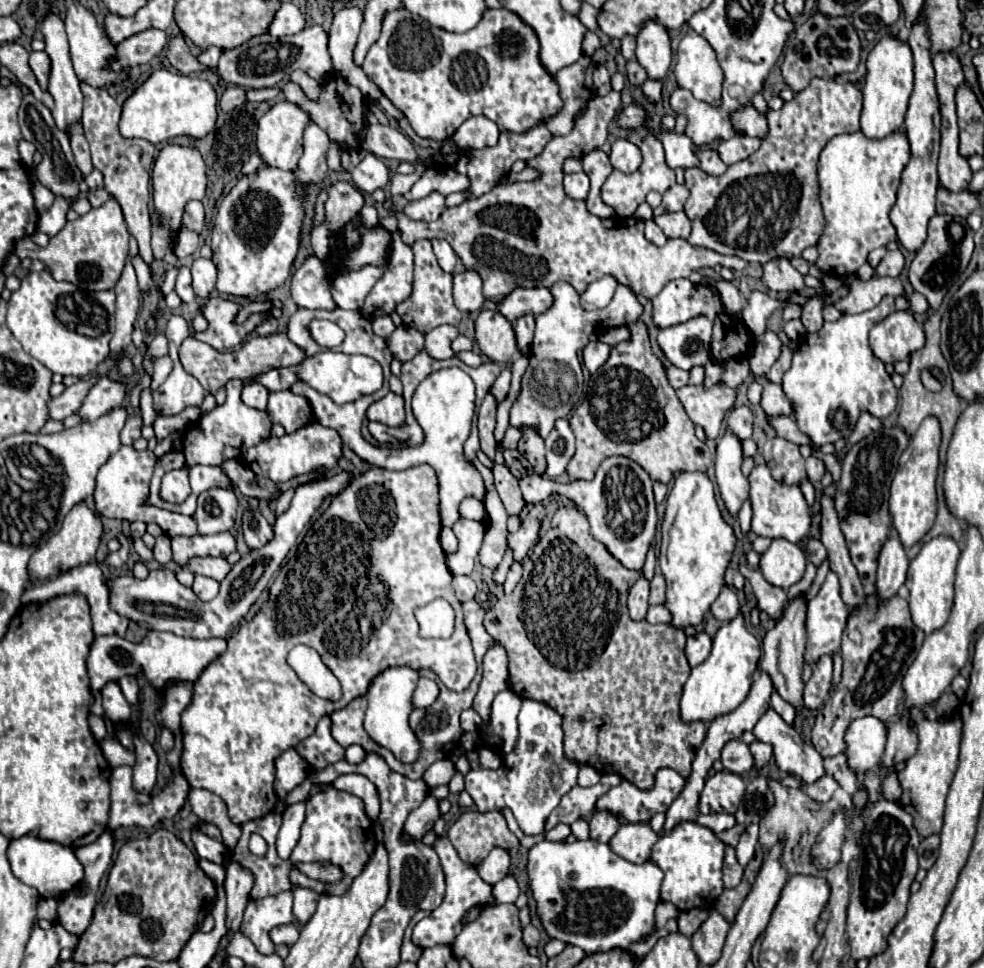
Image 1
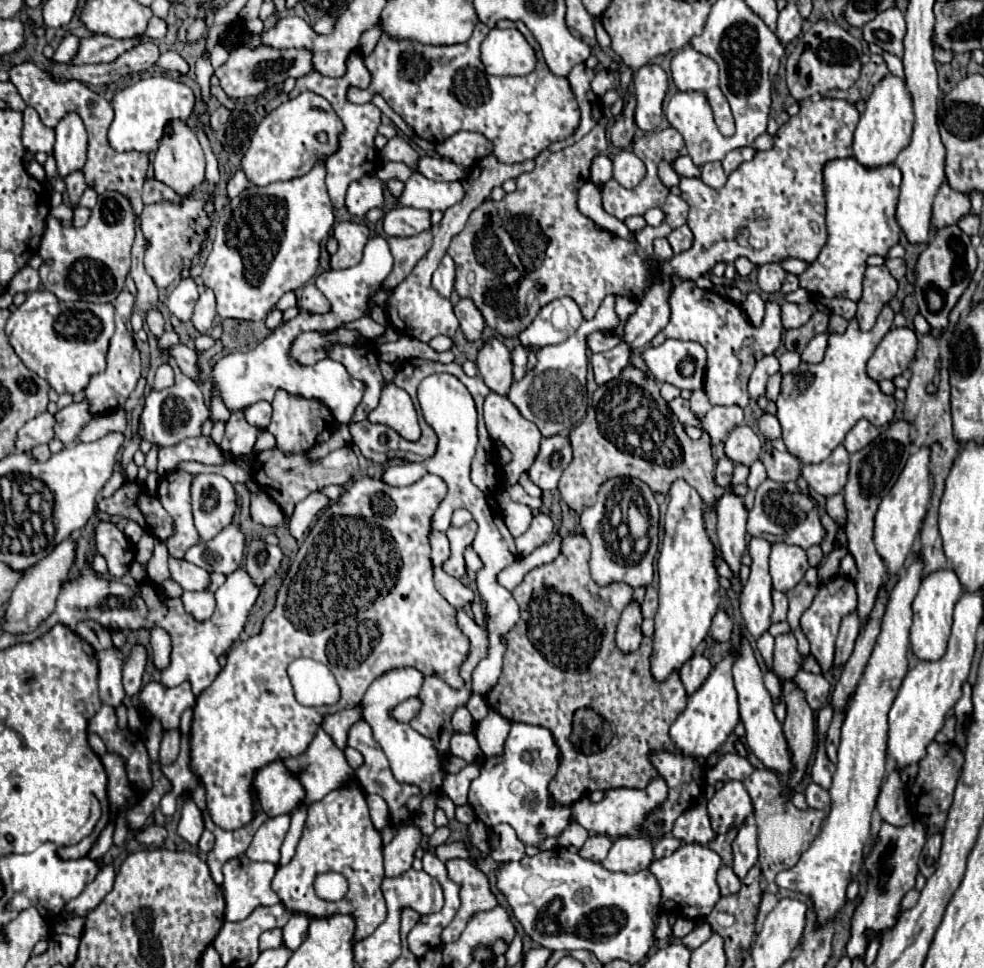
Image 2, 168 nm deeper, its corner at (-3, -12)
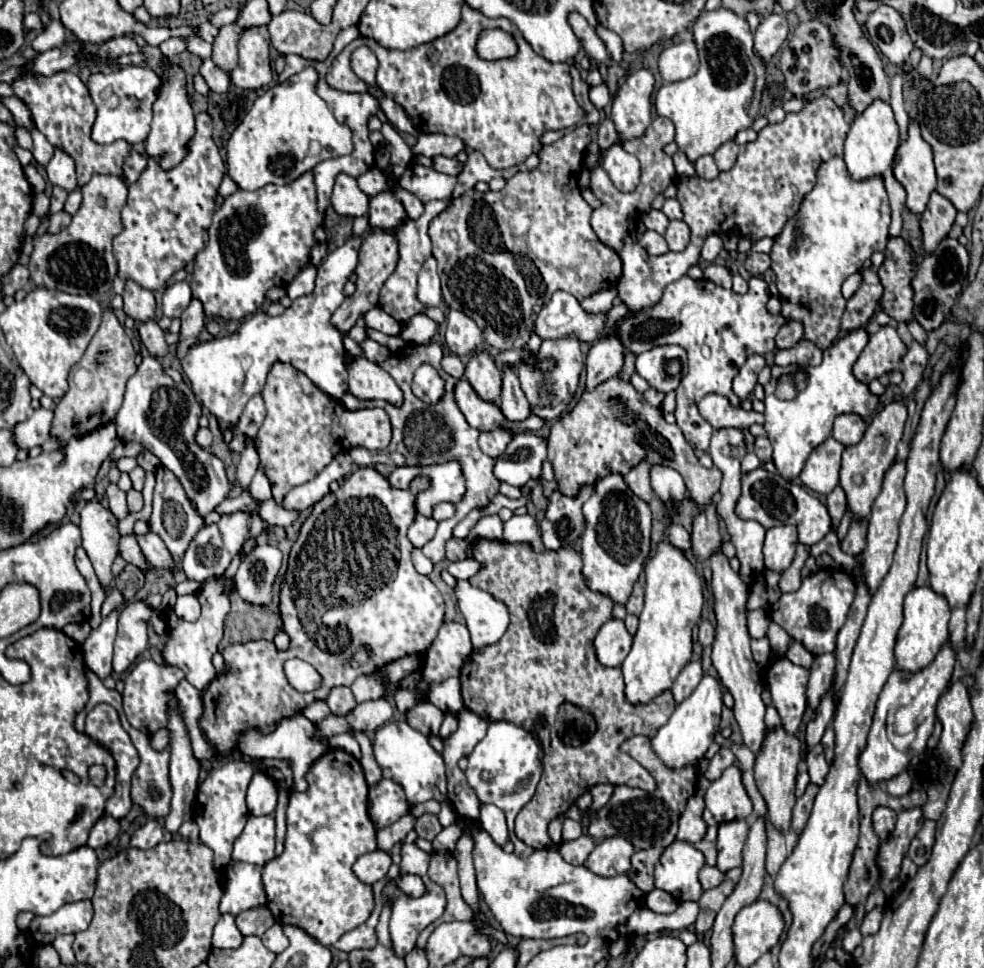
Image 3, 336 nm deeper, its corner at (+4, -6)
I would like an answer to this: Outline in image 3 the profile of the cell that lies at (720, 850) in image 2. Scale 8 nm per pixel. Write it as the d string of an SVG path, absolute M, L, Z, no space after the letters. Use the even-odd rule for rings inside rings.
M708 827L708 833L704 835L704 839L698 841L694 847L706 855L708 865L716 865L716 829L714 827Z

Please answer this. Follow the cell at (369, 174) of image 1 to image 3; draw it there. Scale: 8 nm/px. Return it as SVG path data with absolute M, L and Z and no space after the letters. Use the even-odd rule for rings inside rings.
M344 173L336 177L336 185L332 193L332 207L336 209L338 215L346 215L346 217L364 215L368 211L368 203L370 203L370 197L364 195L364 191L360 191L356 179Z

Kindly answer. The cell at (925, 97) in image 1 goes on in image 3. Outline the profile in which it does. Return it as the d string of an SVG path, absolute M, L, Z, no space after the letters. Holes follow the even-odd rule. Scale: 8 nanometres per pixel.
M916 119L908 125L908 137L900 143L892 171L896 181L906 189L906 209L920 215L926 209L930 193L936 189L934 171L934 151L930 143L920 135L920 125Z

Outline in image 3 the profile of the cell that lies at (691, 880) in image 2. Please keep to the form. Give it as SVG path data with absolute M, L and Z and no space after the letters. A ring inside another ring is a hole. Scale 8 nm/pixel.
M674 841L654 867L654 887L670 893L678 903L698 901L704 893L698 881L698 871L704 863L704 853L692 843Z

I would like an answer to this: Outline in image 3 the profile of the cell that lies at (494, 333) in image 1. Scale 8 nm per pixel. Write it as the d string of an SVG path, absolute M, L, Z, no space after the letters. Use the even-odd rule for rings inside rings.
M480 351L472 355L470 363L466 365L464 377L470 381L474 391L484 401L498 401L500 399L500 387L502 387L502 371L492 363L492 355L486 351Z

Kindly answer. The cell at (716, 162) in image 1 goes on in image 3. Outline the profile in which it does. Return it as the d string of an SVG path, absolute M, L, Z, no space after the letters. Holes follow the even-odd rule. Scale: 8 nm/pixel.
M702 155L702 157L694 163L694 167L696 167L696 175L702 177L702 179L708 179L708 181L716 179L718 173L720 173L718 167L716 167L716 163L714 163L714 157L712 157L712 155Z

